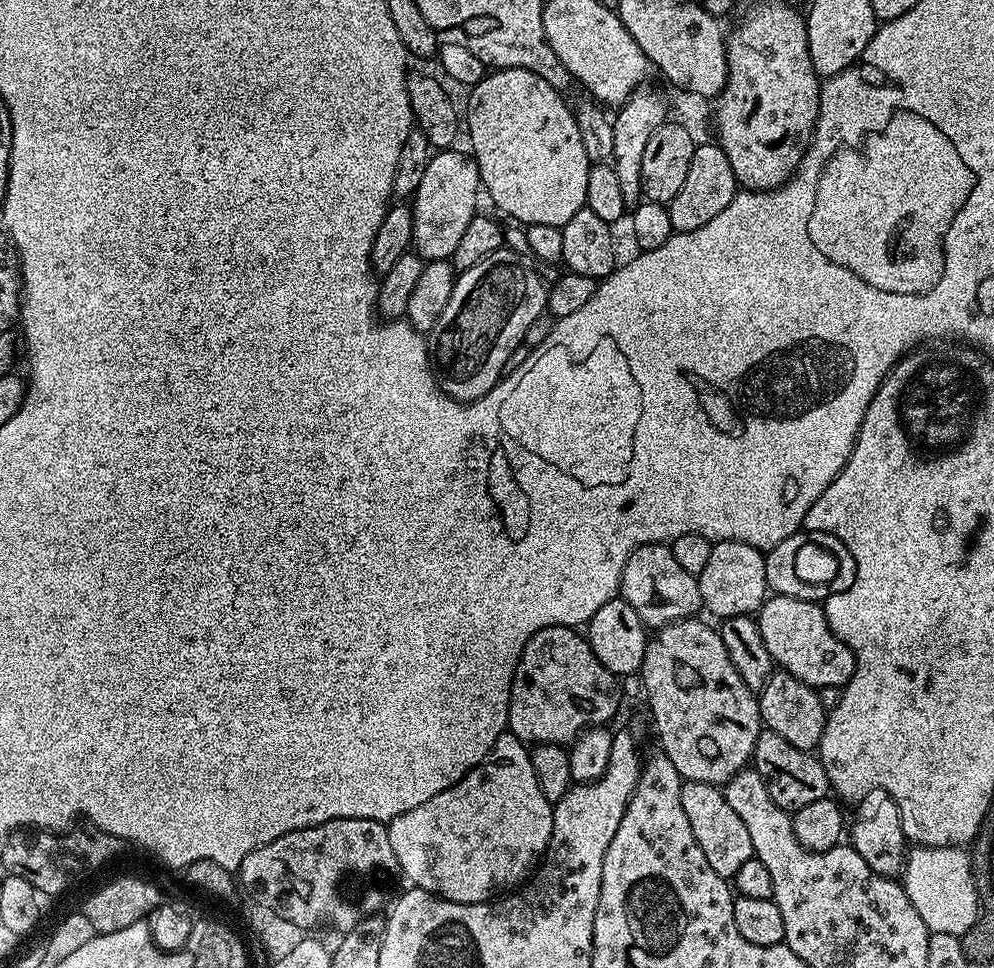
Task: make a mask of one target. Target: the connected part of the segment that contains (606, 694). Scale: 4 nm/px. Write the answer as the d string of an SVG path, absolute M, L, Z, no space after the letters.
M546 626L526 642L510 686L507 731L529 746L571 745L588 728L607 725L620 708L618 677L606 670L576 628Z

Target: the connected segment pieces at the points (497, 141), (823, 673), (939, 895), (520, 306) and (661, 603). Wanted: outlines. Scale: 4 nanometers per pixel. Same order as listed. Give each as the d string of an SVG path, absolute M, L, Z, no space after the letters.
M501 68L489 71L477 84L471 85L470 92L472 92L472 97L468 100L468 112L466 108L466 140L468 136L469 142L472 143L470 155L476 161L480 171L480 182L486 196L488 192L489 198L506 215L513 216L516 219L513 221L519 222L521 225L541 224L542 226L563 228L570 222L570 218L574 218L574 214L578 214L578 210L586 205L586 178L590 167L590 162L586 158L586 150L582 146L582 134L578 134L575 111L571 107L568 109L568 104L564 101L565 97L556 92L554 86L550 86L550 82L546 82L546 78L538 78L538 74L525 68Z
M772 594L759 610L758 623L762 640L777 669L789 672L817 690L826 686L843 689L850 682L856 659L850 646L843 644L834 630L830 630L830 622L826 622L819 603Z
M913 847L904 862L902 883L914 910L918 910L922 922L926 922L929 933L964 931L968 924L974 923L975 897L972 886L976 879L972 873L972 857L963 847Z
M505 246L494 250L482 262L470 266L455 277L453 293L435 322L432 331L427 333L428 362L438 386L450 398L467 402L486 395L503 377L503 366L518 345L524 343L526 330L533 321L546 312L548 288L539 271L531 272L529 265Z
M667 543L641 544L633 550L622 570L620 596L638 610L638 618L642 618L648 630L659 630L667 624L695 617L702 608L699 579L678 566Z

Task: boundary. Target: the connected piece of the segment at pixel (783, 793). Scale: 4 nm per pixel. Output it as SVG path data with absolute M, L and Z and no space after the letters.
M764 728L758 734L758 742L754 742L750 764L758 774L762 774L762 782L766 782L770 798L774 798L774 802L783 808L795 810L802 806L810 806L810 802L818 802L829 795L826 770L819 755L798 750L798 746L790 746L790 742L782 738L782 734L774 734L774 730L769 728Z

